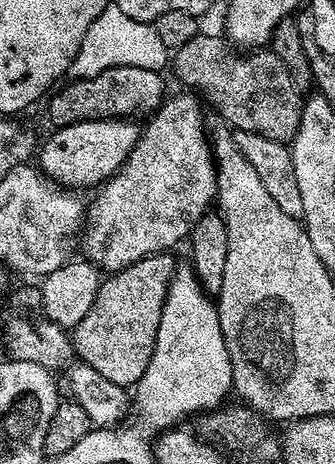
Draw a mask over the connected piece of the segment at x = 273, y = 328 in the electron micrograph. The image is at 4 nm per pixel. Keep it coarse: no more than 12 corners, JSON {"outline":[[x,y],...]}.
{"outline":[[213,132],[231,383],[303,420],[303,236]]}

